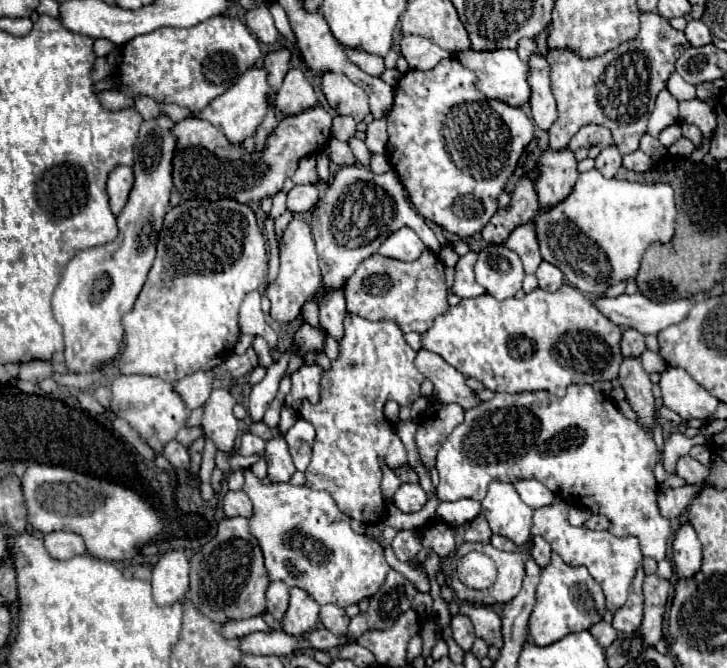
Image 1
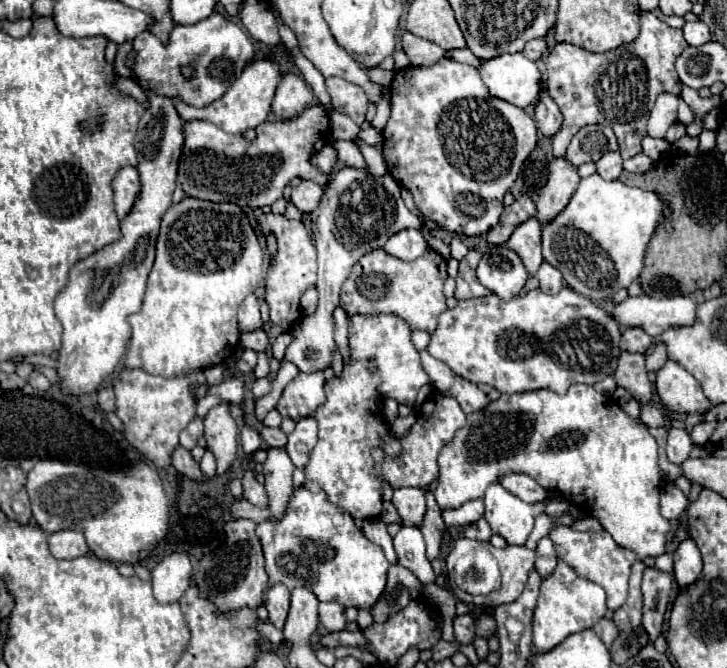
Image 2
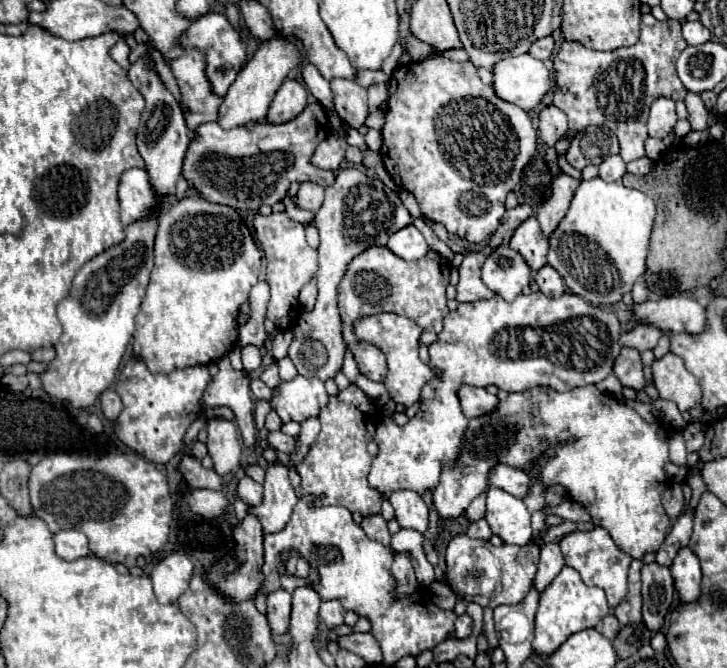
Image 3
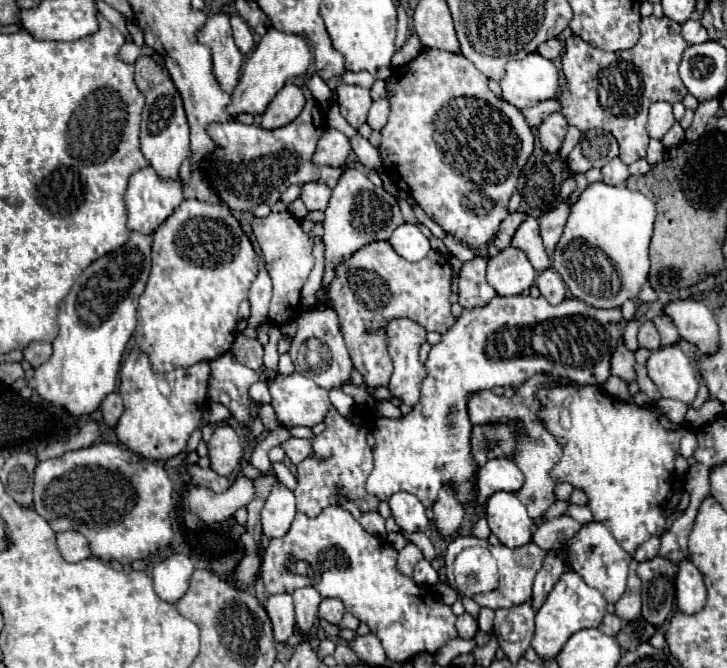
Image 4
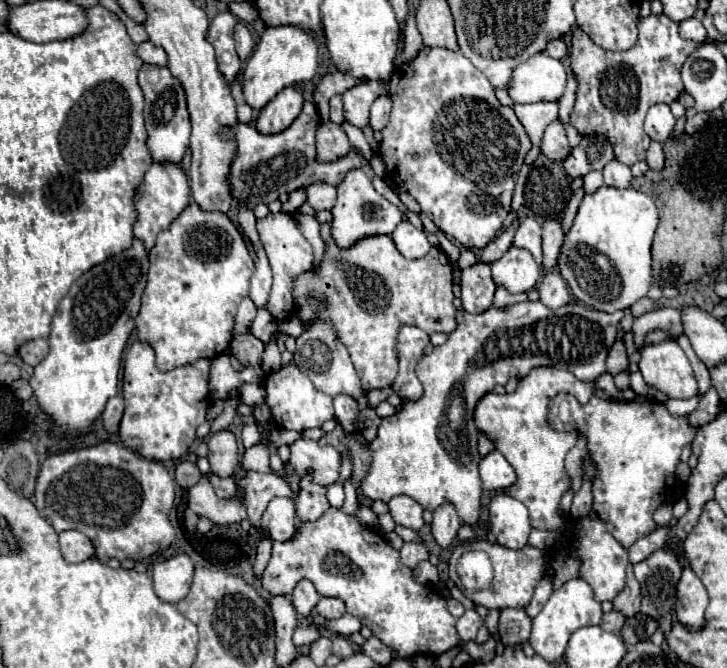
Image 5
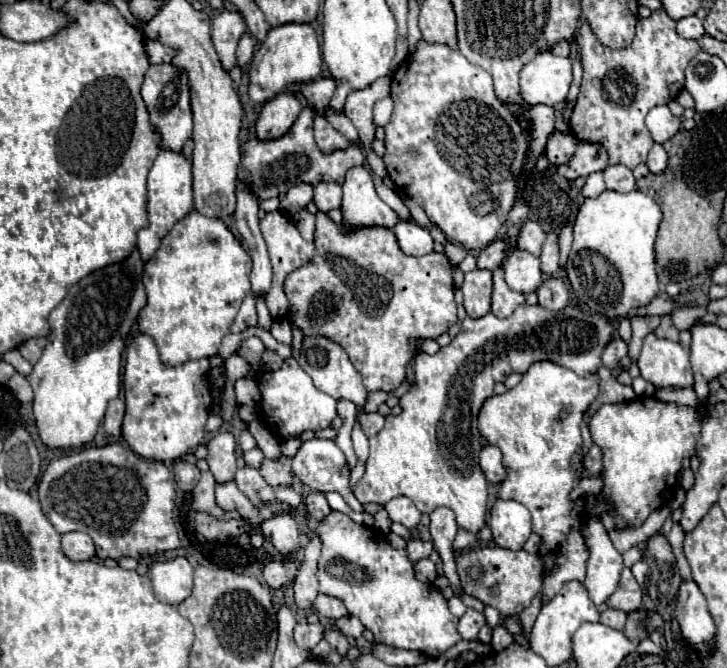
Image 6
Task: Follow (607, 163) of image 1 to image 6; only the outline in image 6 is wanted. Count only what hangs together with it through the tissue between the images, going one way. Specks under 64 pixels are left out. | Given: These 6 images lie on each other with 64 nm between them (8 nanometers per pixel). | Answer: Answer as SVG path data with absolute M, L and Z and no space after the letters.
M622 164L606 166L604 168L604 180L606 180L608 190L614 190L614 192L620 192L620 194L628 194L628 192L634 192L638 188L632 170L622 166Z

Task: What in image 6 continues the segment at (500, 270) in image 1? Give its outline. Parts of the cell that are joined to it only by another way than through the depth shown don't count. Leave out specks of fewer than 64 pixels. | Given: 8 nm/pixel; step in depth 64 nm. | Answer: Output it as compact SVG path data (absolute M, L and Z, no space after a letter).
M526 250L512 252L502 266L506 270L504 280L514 292L520 292L520 294L536 292L536 288L544 280L540 270L540 260Z

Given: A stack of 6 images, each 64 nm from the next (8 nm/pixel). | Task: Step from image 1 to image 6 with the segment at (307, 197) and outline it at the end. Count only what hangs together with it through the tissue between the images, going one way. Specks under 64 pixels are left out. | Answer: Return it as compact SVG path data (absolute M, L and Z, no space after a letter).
M320 182L320 184L316 184L314 186L314 204L322 212L340 208L340 204L342 204L342 186L334 184L334 182L330 182L330 184Z

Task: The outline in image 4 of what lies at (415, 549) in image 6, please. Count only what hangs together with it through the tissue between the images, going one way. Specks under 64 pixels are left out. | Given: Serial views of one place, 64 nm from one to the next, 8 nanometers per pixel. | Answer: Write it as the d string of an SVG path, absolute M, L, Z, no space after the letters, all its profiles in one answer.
M406 544L400 550L400 556L398 556L398 568L400 568L400 572L404 572L406 576L412 576L412 568L422 558L424 558L424 554L422 554L422 550L416 544Z

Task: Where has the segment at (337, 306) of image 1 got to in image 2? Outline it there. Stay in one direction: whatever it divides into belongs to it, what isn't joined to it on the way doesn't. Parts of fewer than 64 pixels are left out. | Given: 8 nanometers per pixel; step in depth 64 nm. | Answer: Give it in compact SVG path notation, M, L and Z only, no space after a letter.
M336 308L334 320L336 320L336 344L338 344L338 350L342 354L344 364L348 366L352 362L350 348L348 348L348 316L346 316L346 312L342 308Z

